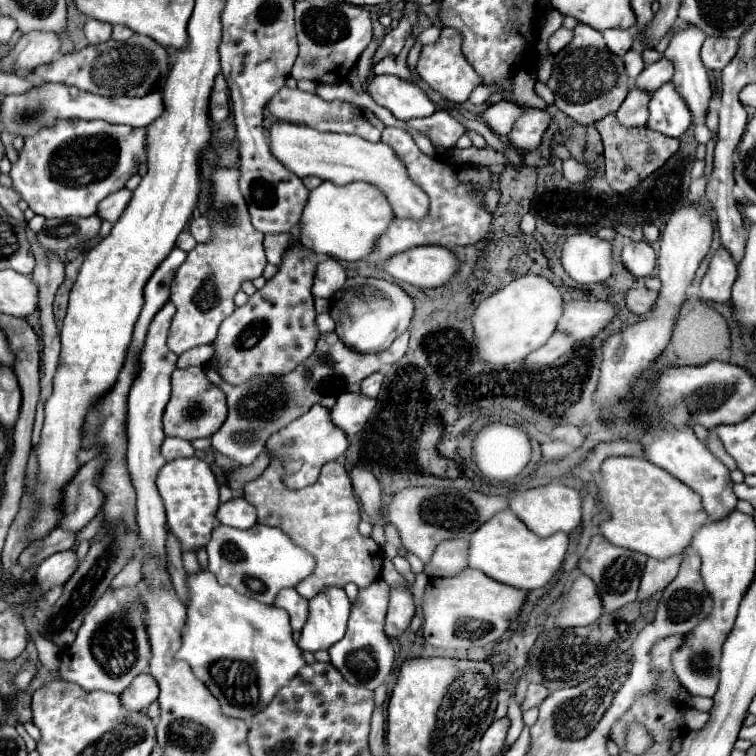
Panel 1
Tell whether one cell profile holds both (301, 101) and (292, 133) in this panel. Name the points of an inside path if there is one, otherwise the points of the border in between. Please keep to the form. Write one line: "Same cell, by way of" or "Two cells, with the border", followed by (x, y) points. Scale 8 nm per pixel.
Two cells, with the border (279, 121), (305, 124), (320, 132), (355, 134), (360, 136), (360, 138), (373, 142)

